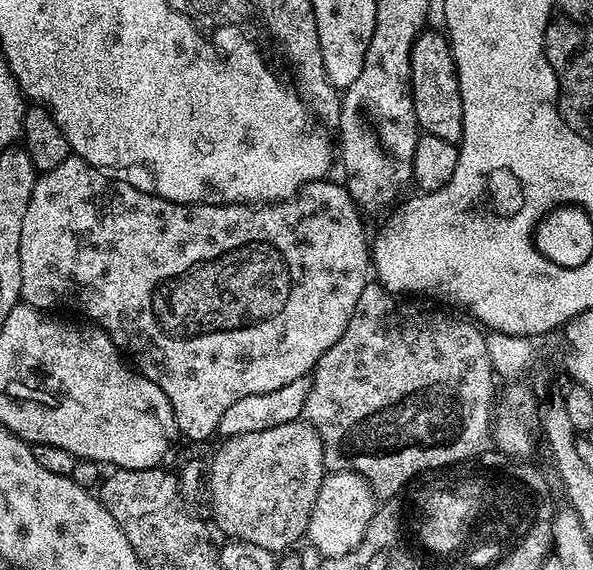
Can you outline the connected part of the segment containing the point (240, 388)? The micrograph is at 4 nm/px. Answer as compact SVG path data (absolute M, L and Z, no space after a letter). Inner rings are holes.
M73 155L64 163L60 163L60 167L52 167L52 171L39 176L37 183L32 187L32 199L28 199L28 211L24 214L24 228L20 230L22 301L33 307L33 309L43 311L71 309L74 313L83 313L90 320L87 322L93 323L99 329L103 329L112 339L114 346L133 362L137 372L148 378L152 383L156 383L156 387L160 387L160 391L164 391L164 395L168 395L168 403L172 403L172 411L178 424L178 431L183 438L186 436L190 441L206 441L210 436L215 436L218 433L224 411L227 411L232 403L236 403L238 399L243 399L248 395L260 395L264 392L275 391L276 388L284 387L285 384L292 383L294 380L305 378L318 364L318 360L322 358L324 351L328 351L328 347L332 347L332 343L336 343L336 339L340 339L340 335L344 335L344 327L348 327L348 319L352 319L352 311L356 311L356 299L360 299L360 291L364 291L364 287L368 284L368 274L372 269L372 249L368 244L368 233L366 237L366 229L362 226L363 214L351 199L345 184L338 182L337 185L334 179L313 181L304 186L303 189L298 190L297 194L291 197L290 200L273 203L259 203L257 205L247 205L245 203L241 205L178 205L174 201L165 201L163 197L159 197L153 191L145 193L144 190L137 189L136 186L129 185L126 181L113 181L110 177L113 176L107 175L103 170L94 165L89 165L88 162L81 161Z

